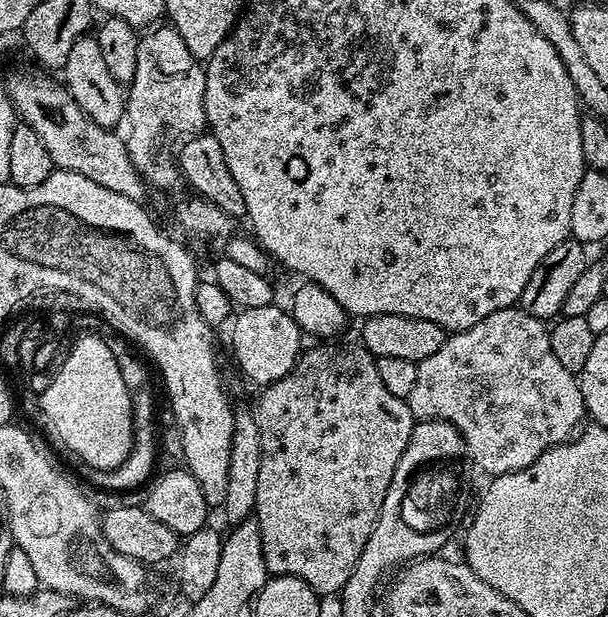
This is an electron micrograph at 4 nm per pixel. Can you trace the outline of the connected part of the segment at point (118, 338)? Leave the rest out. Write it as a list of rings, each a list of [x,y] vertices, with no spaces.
[[[109,327],[100,330],[99,335],[107,343],[107,347],[111,347],[111,351],[115,355],[117,373],[121,376],[121,381],[127,383],[131,390],[133,399],[133,446],[127,455],[127,459],[118,461],[114,469],[86,468],[84,470],[85,477],[97,489],[137,489],[141,484],[144,486],[154,476],[153,464],[157,461],[157,453],[159,457],[159,441],[157,438],[159,433],[159,404],[157,405],[156,399],[153,398],[153,381],[149,378],[148,371],[145,370],[146,362],[144,360],[141,362],[135,354],[129,353],[130,346],[127,344],[126,338]]]

